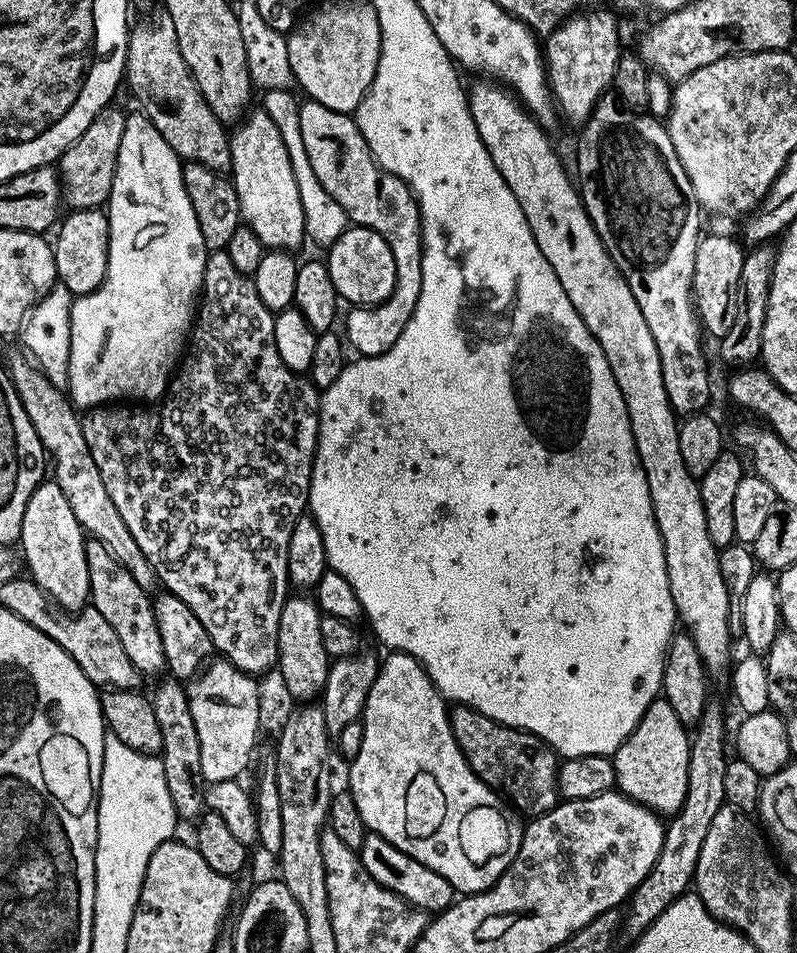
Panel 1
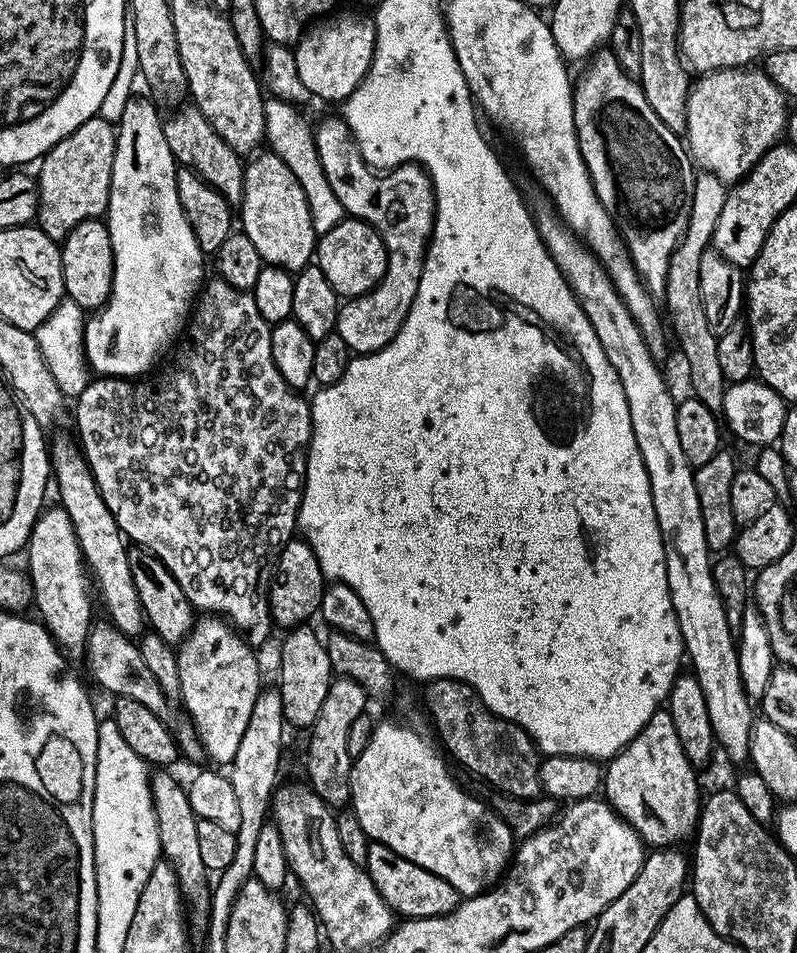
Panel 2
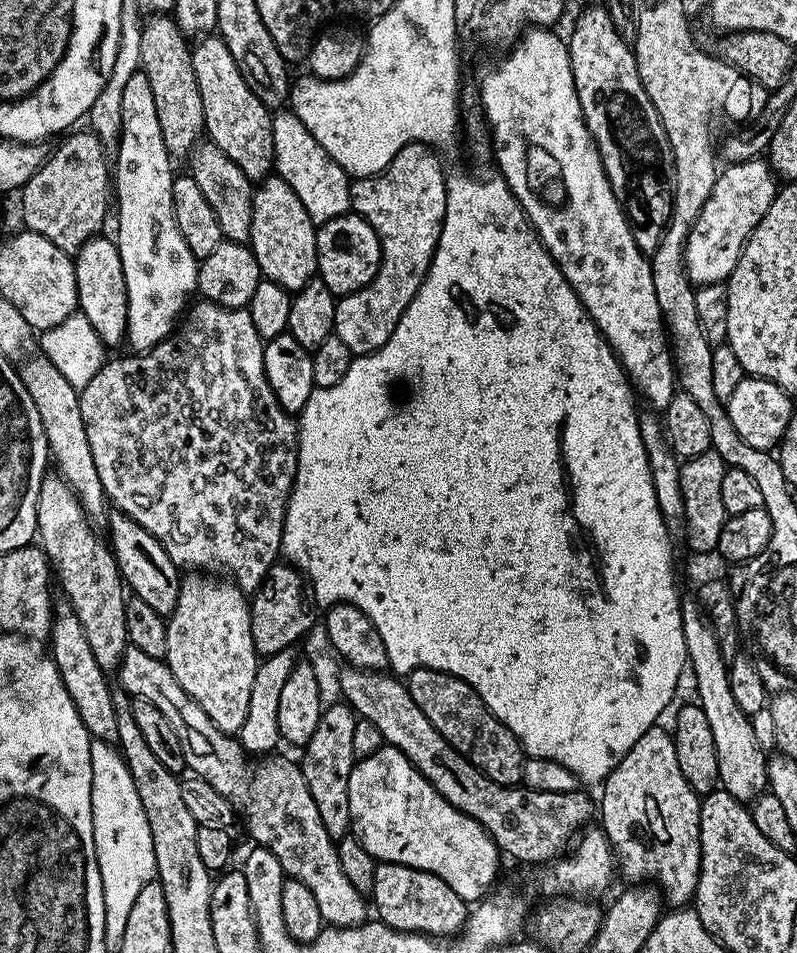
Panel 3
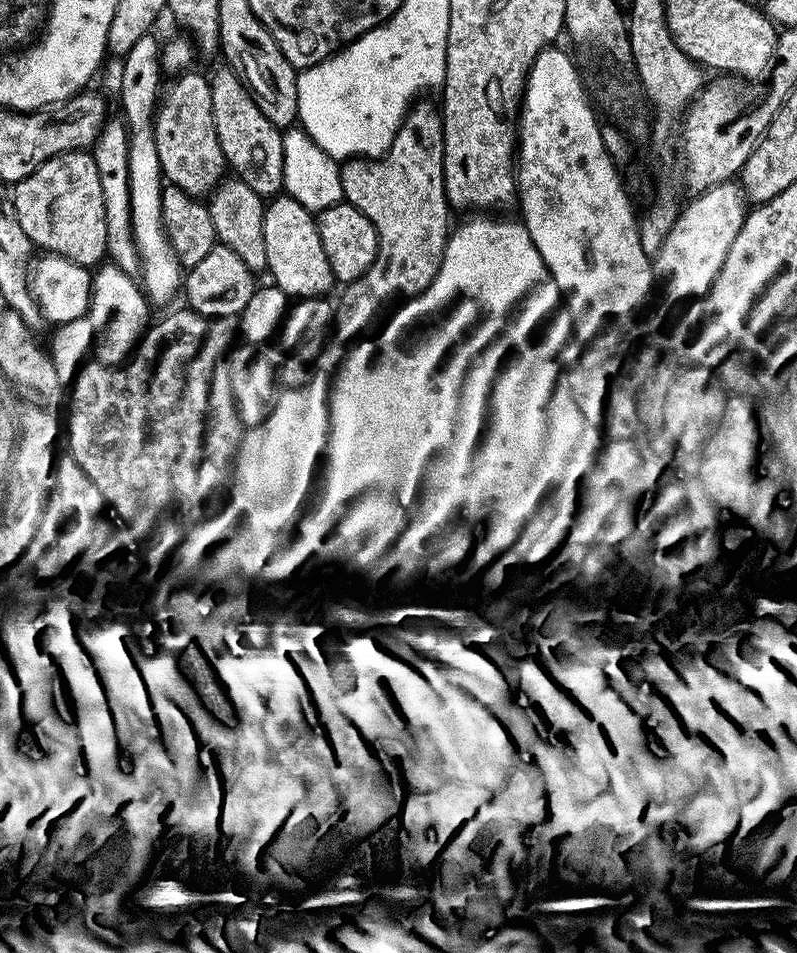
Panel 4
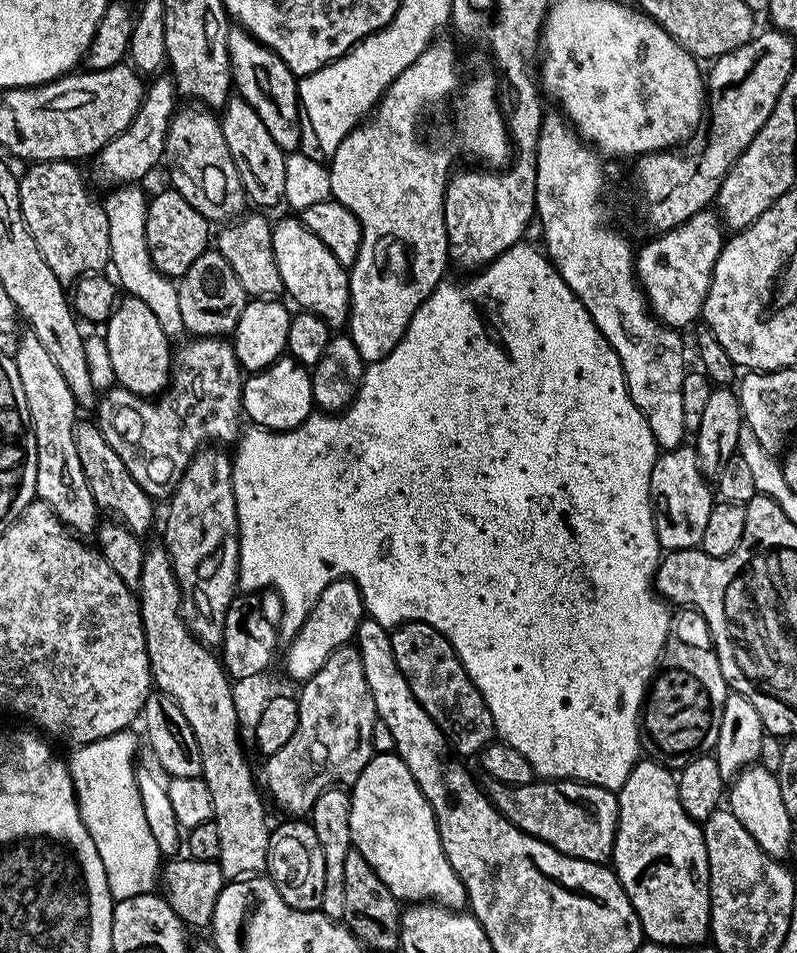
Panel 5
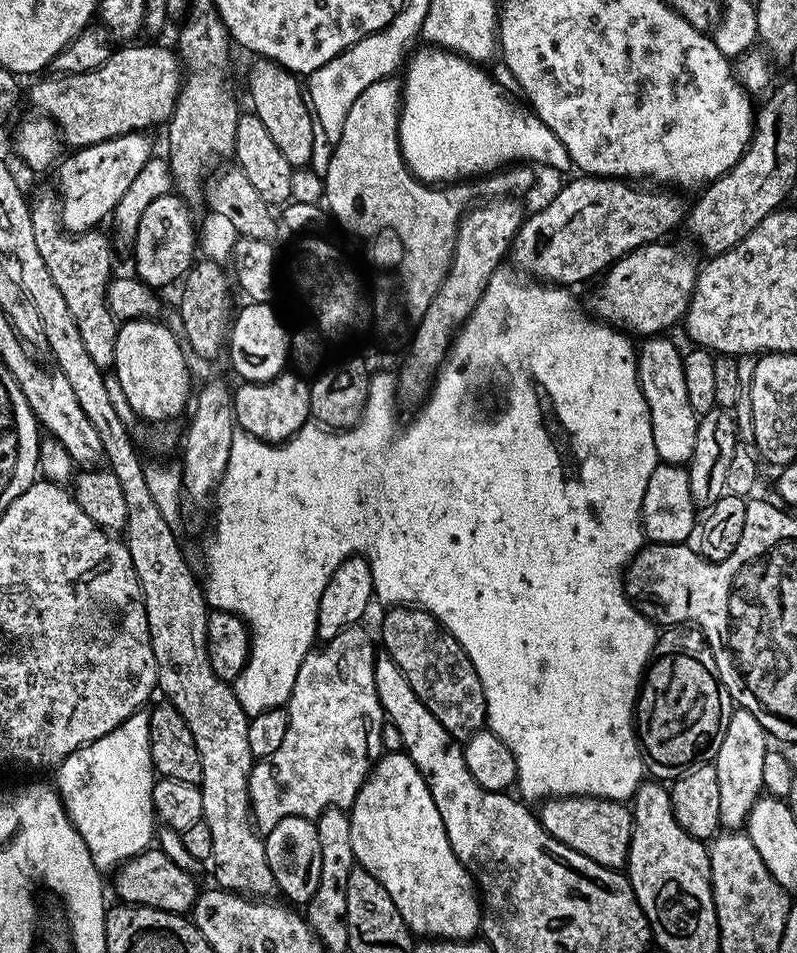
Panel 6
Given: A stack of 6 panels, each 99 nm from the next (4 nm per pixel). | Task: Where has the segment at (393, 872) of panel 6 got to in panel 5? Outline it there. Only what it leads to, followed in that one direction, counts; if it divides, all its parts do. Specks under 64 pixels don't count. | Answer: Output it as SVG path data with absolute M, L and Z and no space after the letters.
M350 820L350 834L353 849L374 866L396 900L435 902L453 910L467 905L464 884L442 850L436 820Z

